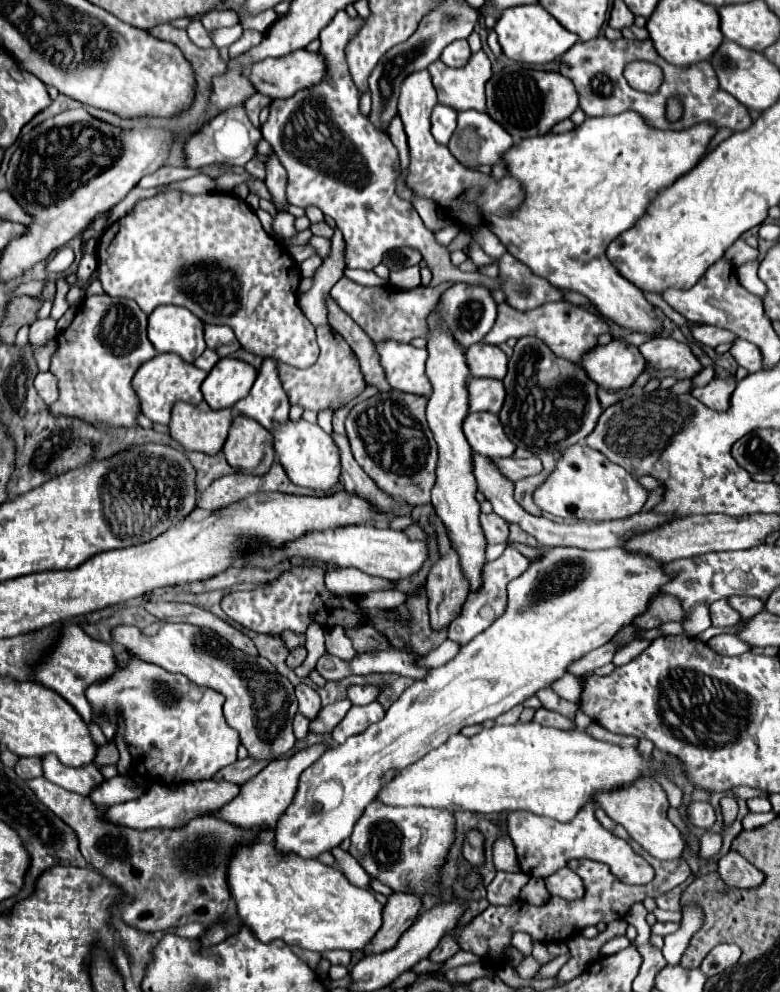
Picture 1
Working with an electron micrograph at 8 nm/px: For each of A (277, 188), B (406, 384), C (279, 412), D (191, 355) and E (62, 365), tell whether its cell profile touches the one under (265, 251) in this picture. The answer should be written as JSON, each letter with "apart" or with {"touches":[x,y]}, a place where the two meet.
{"A":"apart","B":"apart","C":{"touches":[271,357]},"D":{"touches":[179,306]},"E":{"touches":[127,298]}}

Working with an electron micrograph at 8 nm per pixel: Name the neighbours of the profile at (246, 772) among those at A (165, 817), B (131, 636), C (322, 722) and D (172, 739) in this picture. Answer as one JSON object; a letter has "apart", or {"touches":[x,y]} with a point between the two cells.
{"A":{"touches":[227,780]},"B":{"touches":[259,758]},"C":"apart","D":{"touches":[223,767]}}

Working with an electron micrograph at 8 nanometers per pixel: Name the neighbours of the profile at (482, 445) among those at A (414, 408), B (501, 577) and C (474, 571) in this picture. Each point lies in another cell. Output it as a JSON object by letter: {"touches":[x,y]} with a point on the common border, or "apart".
{"A":"apart","B":"apart","C":{"touches":[465,435]}}

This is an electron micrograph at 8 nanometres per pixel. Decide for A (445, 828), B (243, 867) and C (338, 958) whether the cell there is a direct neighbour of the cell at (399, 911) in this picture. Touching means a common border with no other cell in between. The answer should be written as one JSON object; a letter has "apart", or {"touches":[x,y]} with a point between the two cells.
{"A":{"touches":[409,892]},"B":{"touches":[379,929]},"C":"apart"}

